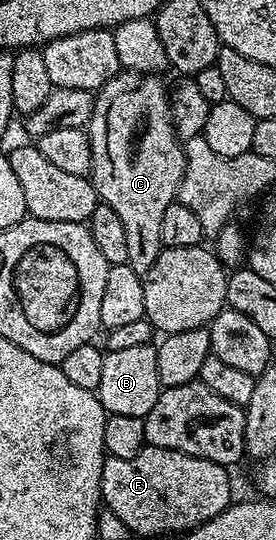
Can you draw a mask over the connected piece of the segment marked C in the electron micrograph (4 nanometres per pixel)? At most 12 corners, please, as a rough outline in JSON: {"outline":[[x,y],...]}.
{"outline":[[120,70],[85,128],[127,264],[153,269],[185,173],[159,75]]}

